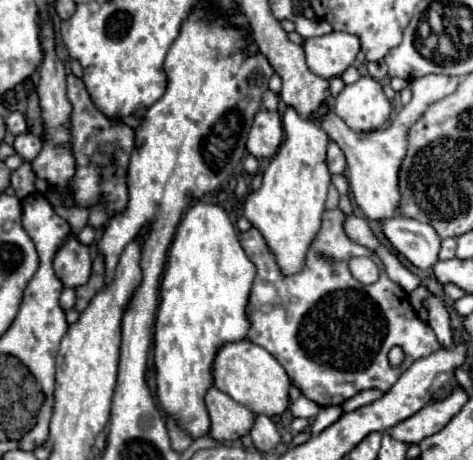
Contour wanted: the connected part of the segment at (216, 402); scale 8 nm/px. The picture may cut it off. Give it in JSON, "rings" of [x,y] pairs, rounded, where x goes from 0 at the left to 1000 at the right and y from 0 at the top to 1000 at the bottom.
{"rings":[[[446,843],[433,861],[433,874],[446,904],[446,952],[497,961],[531,939],[539,900],[526,887],[501,878],[476,852]]]}

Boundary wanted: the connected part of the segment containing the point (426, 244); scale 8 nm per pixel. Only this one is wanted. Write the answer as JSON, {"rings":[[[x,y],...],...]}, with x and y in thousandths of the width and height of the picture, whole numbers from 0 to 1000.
{"rings":[[[856,470],[822,474],[805,487],[822,526],[882,583],[911,583],[928,565],[932,517],[915,491]]]}

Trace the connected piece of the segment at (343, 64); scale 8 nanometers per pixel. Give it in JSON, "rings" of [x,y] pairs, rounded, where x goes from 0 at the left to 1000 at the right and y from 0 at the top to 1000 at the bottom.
{"rings":[[[700,70],[645,87],[641,109],[658,157],[696,174],[721,165],[746,139],[763,109],[763,87],[734,70]]]}

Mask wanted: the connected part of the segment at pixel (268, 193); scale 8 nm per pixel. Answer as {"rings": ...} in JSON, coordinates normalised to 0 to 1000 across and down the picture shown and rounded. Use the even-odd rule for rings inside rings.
{"rings":[[[704,217],[683,222],[658,248],[658,257],[636,257],[615,230],[603,235],[603,304],[594,309],[590,330],[573,343],[564,370],[556,374],[552,409],[543,417],[531,417],[514,443],[514,470],[556,509],[564,535],[581,548],[586,574],[598,596],[624,596],[641,583],[645,543],[653,539],[653,526],[666,517],[679,491],[700,378],[687,352],[696,296],[670,265],[683,261],[700,226]]]}

